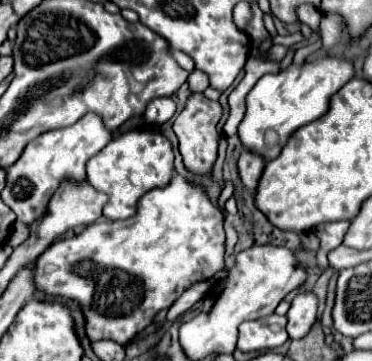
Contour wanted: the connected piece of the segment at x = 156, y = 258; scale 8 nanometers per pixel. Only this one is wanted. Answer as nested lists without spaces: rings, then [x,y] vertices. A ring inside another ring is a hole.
[[[175,173],[171,183],[165,187],[155,187],[139,199],[137,215],[125,221],[95,221],[79,235],[55,241],[37,259],[35,283],[37,289],[43,289],[49,295],[61,295],[81,303],[91,341],[111,339],[125,345],[147,325],[151,325],[153,317],[161,309],[171,307],[187,287],[221,271],[225,265],[223,253],[223,213],[209,201],[209,195],[201,185],[195,185],[183,175]]]

